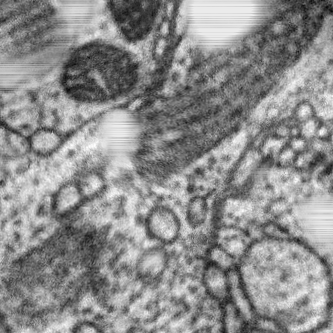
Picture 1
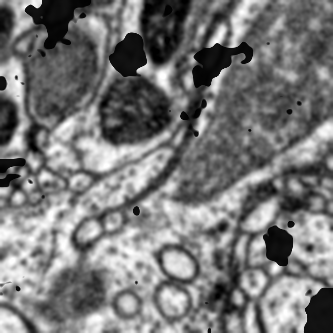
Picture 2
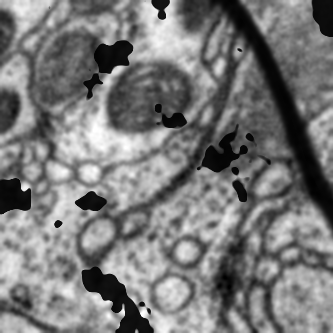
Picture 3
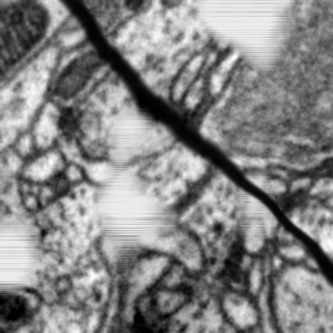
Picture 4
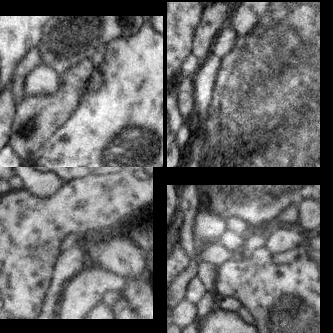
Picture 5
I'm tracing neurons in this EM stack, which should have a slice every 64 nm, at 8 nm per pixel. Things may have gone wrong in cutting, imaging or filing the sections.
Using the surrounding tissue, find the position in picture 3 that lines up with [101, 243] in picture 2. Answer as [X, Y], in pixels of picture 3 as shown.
[113, 242]

